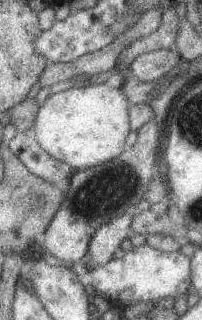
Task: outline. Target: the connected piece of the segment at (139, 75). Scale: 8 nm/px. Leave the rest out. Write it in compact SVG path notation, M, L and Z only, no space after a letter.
M176 48L150 51L134 59L129 66L131 74L141 81L162 79L166 73L180 62L181 54Z

